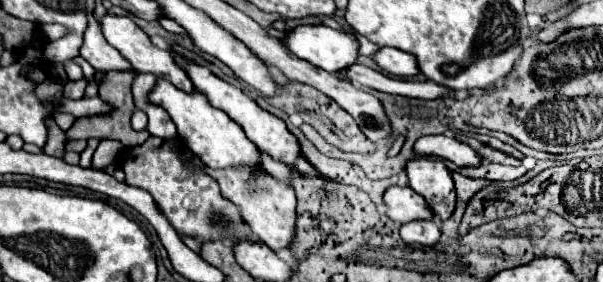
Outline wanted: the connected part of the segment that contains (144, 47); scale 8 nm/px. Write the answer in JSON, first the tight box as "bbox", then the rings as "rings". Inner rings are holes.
{"bbox":[101,16,195,92],"rings":[[[105,16],[105,18],[101,20],[101,28],[103,28],[103,34],[105,34],[107,42],[109,42],[113,48],[117,48],[117,50],[123,54],[123,58],[127,58],[127,60],[131,62],[131,66],[133,66],[137,72],[151,72],[151,74],[155,74],[157,78],[163,78],[163,80],[175,84],[177,88],[181,88],[181,90],[185,90],[185,92],[193,92],[193,90],[195,90],[195,86],[193,86],[193,82],[189,80],[187,72],[175,62],[173,54],[167,52],[167,50],[157,48],[157,46],[149,40],[149,36],[147,36],[131,18],[125,18],[125,16]]]}

